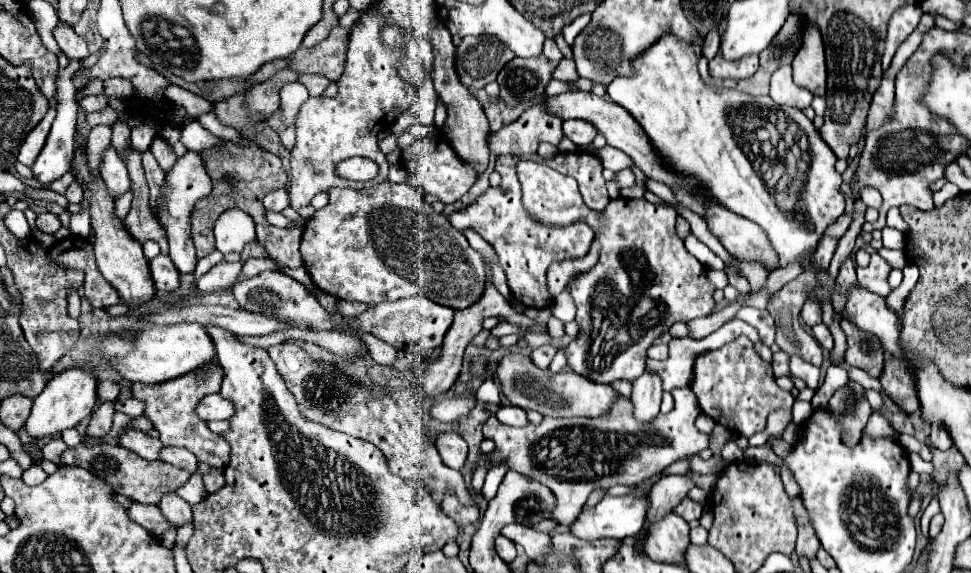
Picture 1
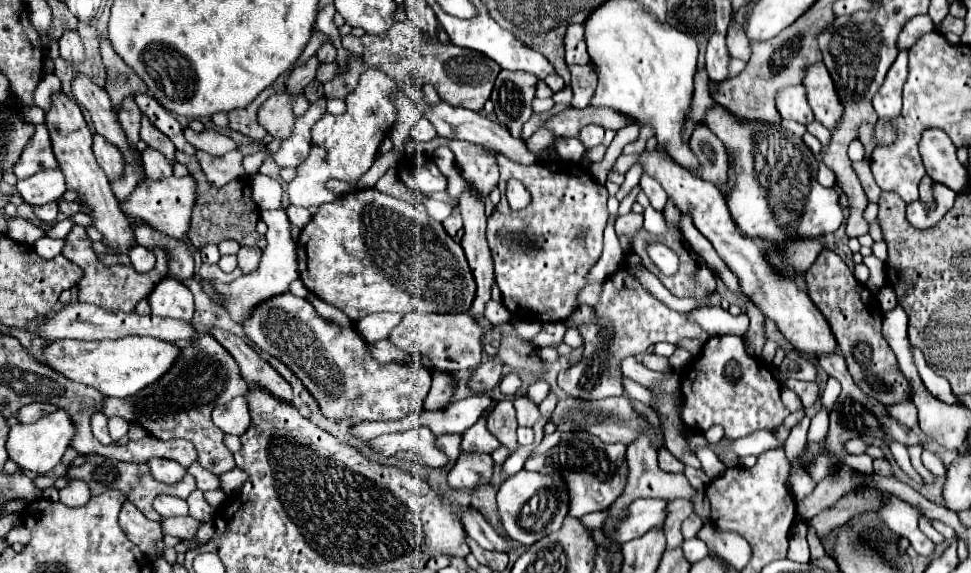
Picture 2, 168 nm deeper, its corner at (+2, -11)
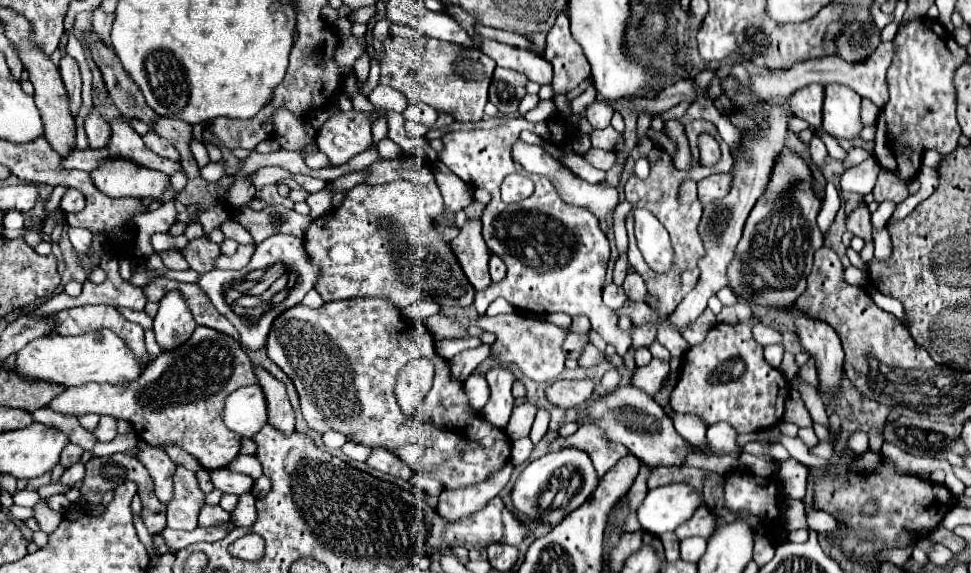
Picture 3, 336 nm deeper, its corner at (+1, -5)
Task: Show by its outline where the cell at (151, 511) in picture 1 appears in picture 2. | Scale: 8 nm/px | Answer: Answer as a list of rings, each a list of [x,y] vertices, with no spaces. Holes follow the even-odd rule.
[[[168,517],[160,521],[162,527],[162,535],[172,535],[178,539],[192,539],[196,535],[196,529],[200,527],[198,521],[194,521],[192,517]]]

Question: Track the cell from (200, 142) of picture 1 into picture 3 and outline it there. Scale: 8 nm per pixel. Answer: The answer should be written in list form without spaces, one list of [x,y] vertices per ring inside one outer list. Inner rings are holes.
[[[219,161],[219,163],[207,163],[207,165],[201,169],[201,177],[203,177],[205,181],[219,181],[223,175],[225,175],[225,167],[223,167],[221,161]]]

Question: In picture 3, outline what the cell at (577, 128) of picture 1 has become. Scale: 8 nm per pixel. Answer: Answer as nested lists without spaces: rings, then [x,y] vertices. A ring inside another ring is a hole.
[[[593,101],[587,107],[585,117],[593,125],[593,129],[605,129],[609,125],[613,113],[615,113],[615,109],[611,107],[611,103],[607,103],[607,101]]]

